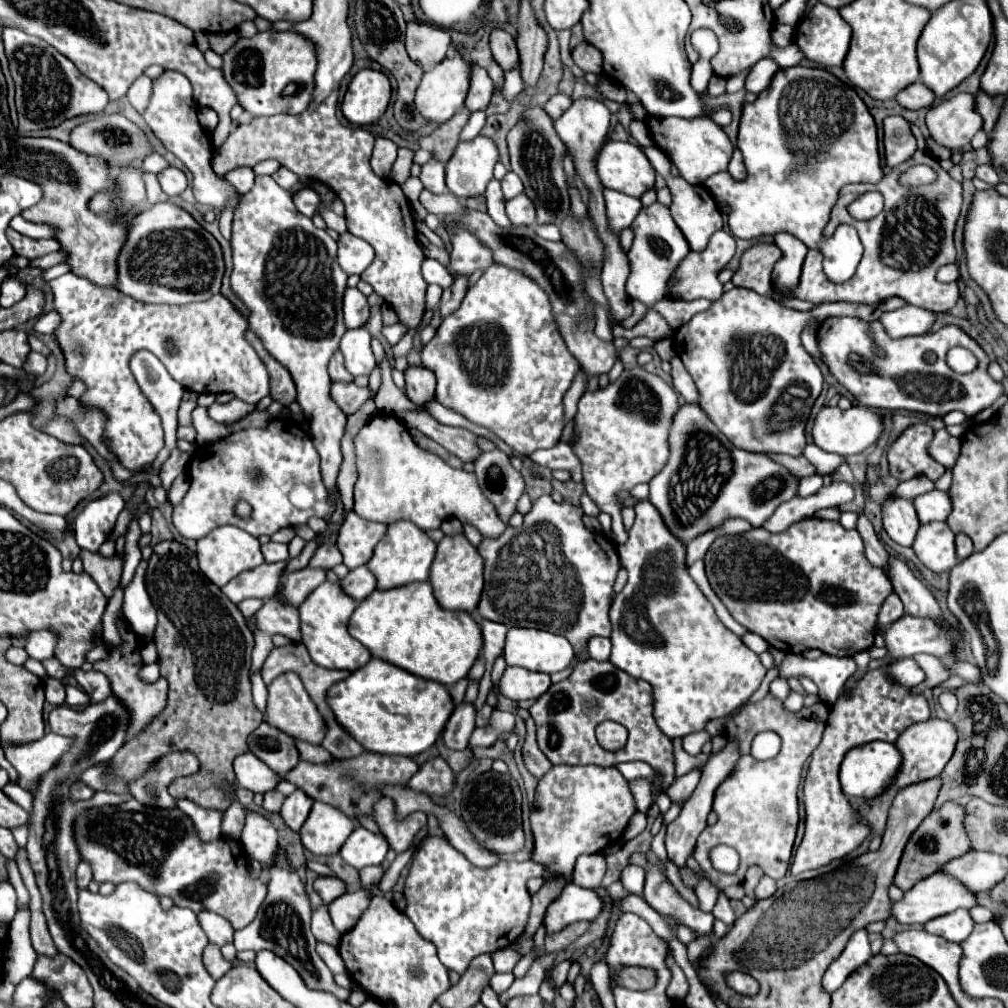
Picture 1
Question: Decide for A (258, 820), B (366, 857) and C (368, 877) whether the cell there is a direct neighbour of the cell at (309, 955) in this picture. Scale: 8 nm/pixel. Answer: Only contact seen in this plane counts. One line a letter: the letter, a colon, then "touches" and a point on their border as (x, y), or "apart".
A: touches (275, 858)
B: apart
C: apart

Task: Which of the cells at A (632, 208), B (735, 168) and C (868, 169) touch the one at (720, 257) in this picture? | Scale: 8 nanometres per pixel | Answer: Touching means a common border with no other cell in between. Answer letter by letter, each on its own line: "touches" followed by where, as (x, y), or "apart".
A: apart
B: apart
C: touches (730, 233)

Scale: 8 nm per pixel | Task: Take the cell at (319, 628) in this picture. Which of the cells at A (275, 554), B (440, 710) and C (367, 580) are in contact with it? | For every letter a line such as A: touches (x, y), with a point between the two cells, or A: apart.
A: apart
B: touches (361, 666)
C: touches (346, 593)

